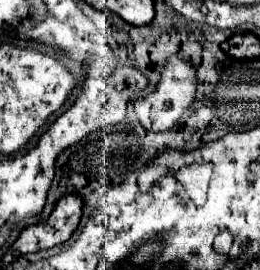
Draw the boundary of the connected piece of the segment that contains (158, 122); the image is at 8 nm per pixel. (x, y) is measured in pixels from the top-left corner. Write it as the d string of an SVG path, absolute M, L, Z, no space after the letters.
M170 57L168 65L162 71L162 81L160 81L158 89L154 93L146 95L146 97L140 97L134 103L139 122L144 129L152 132L164 132L172 129L174 123L180 119L182 111L194 101L194 93L196 93L196 73L194 73L194 67L190 67L180 57Z

